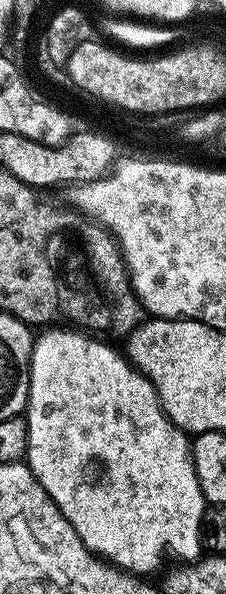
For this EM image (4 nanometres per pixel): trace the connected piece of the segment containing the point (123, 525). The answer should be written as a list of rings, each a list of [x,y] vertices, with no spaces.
[[[53,326],[42,336],[38,335],[33,342],[33,353],[29,358],[29,402],[25,405],[24,418],[27,426],[27,446],[24,459],[29,469],[35,474],[39,486],[47,490],[49,497],[59,506],[63,518],[75,526],[75,534],[91,550],[94,556],[110,563],[123,572],[131,572],[134,576],[148,577],[169,555],[175,562],[193,562],[203,552],[203,525],[207,505],[201,489],[199,478],[195,474],[193,461],[193,445],[190,437],[179,426],[169,420],[157,397],[155,386],[138,368],[133,367],[124,355],[121,356],[112,348],[112,343],[101,338],[94,338],[81,330],[70,330],[65,326]]]

